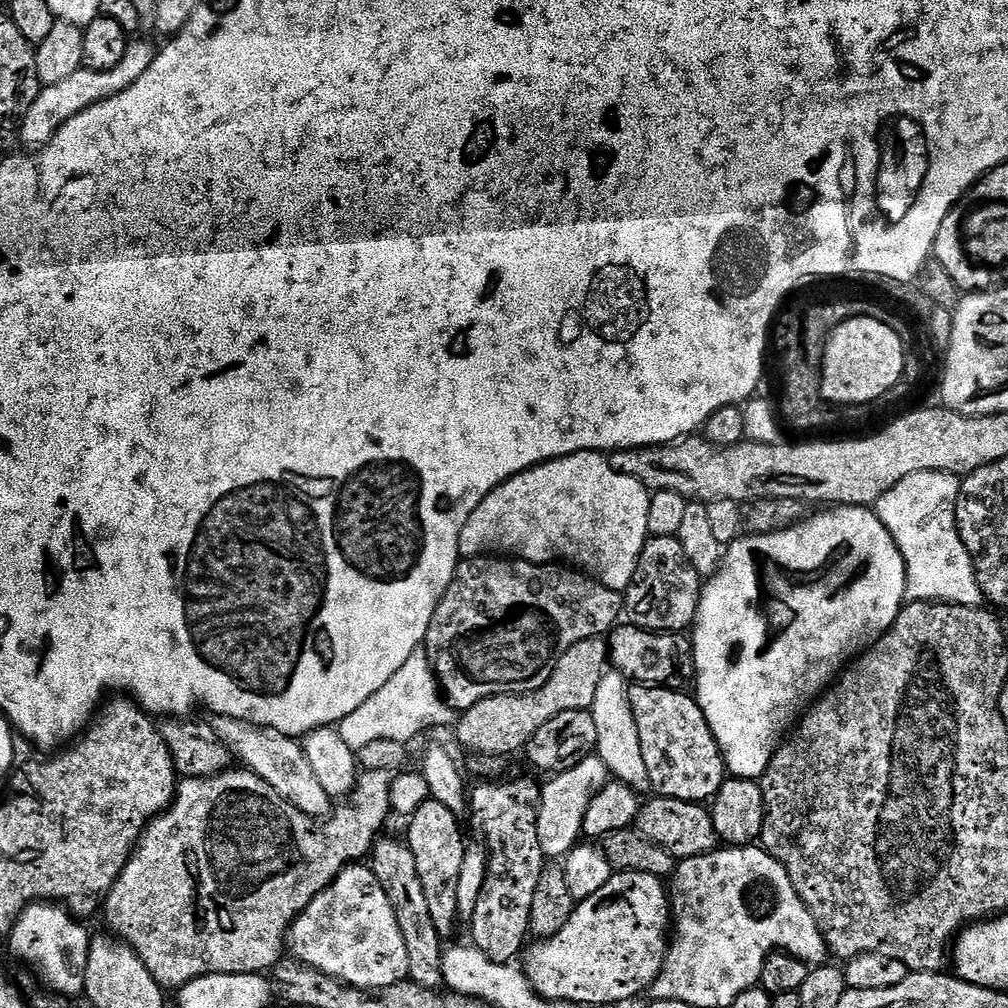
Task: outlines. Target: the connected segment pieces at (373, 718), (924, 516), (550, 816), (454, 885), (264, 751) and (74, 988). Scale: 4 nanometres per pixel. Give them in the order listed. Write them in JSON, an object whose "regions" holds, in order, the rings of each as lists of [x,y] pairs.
{"regions":[[[[418,650],[406,658],[402,670],[382,686],[354,714],[350,714],[345,720],[341,720],[338,730],[342,734],[342,742],[354,750],[367,746],[370,742],[378,742],[378,738],[386,738],[390,742],[402,742],[407,745],[419,734],[423,728],[431,724],[457,723],[458,716],[445,704],[445,699],[437,683],[437,676],[433,672],[432,664],[424,650]]],[[[919,472],[902,478],[874,505],[876,517],[890,530],[906,566],[905,597],[912,602],[977,607],[982,593],[976,581],[972,556],[956,528],[956,500],[961,477],[950,472]]],[[[589,754],[565,772],[553,775],[548,785],[540,789],[540,804],[537,806],[538,842],[545,857],[563,858],[576,847],[582,836],[582,818],[586,818],[586,806],[594,794],[610,783],[610,773],[596,754]]],[[[429,798],[407,821],[406,843],[418,862],[418,878],[422,878],[422,890],[426,893],[434,926],[438,926],[444,938],[448,938],[458,925],[458,873],[462,870],[466,847],[466,839],[460,833],[460,824],[456,820],[459,820],[457,813],[446,810],[442,802]]],[[[229,716],[219,717],[214,724],[217,734],[231,748],[233,757],[240,760],[245,769],[253,772],[262,782],[266,782],[286,802],[290,802],[302,814],[324,818],[333,811],[333,797],[322,790],[322,782],[318,782],[314,769],[310,767],[310,758],[306,758],[304,745],[299,739],[282,734],[273,728],[257,728],[255,724],[244,724],[240,720],[232,720]]],[[[33,902],[24,907],[22,913],[16,920],[16,925],[9,932],[6,947],[20,960],[25,960],[34,971],[40,975],[39,982],[45,989],[66,995],[71,998],[84,996],[86,986],[86,962],[88,951],[92,945],[92,936],[83,928],[81,921],[73,916],[67,908],[56,902]]]]}

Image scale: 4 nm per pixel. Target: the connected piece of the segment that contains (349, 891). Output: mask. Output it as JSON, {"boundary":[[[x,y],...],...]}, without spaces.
{"boundary":[[[360,862],[343,868],[336,881],[322,890],[322,894],[318,894],[310,906],[306,906],[304,913],[289,928],[286,944],[300,964],[316,968],[322,974],[330,975],[352,988],[371,990],[408,980],[406,942],[402,938],[402,930],[398,930],[394,906],[390,906],[390,898],[386,898],[386,890],[382,890],[371,867]]]}

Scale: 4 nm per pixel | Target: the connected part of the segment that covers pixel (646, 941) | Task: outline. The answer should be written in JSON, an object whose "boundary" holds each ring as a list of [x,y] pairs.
{"boundary":[[[616,872],[598,894],[590,894],[590,898],[577,903],[570,922],[566,922],[558,934],[541,939],[523,953],[522,971],[537,995],[547,1000],[568,1000],[585,1006],[594,1003],[619,1006],[623,1000],[632,1000],[643,992],[645,995],[651,989],[664,965],[669,943],[670,896],[665,881],[650,874]]]}

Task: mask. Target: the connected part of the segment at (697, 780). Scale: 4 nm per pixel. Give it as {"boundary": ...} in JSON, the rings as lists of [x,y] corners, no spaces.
{"boundary":[[[637,684],[629,687],[628,702],[638,726],[643,761],[656,796],[708,802],[726,779],[724,758],[695,699],[672,686]]]}

